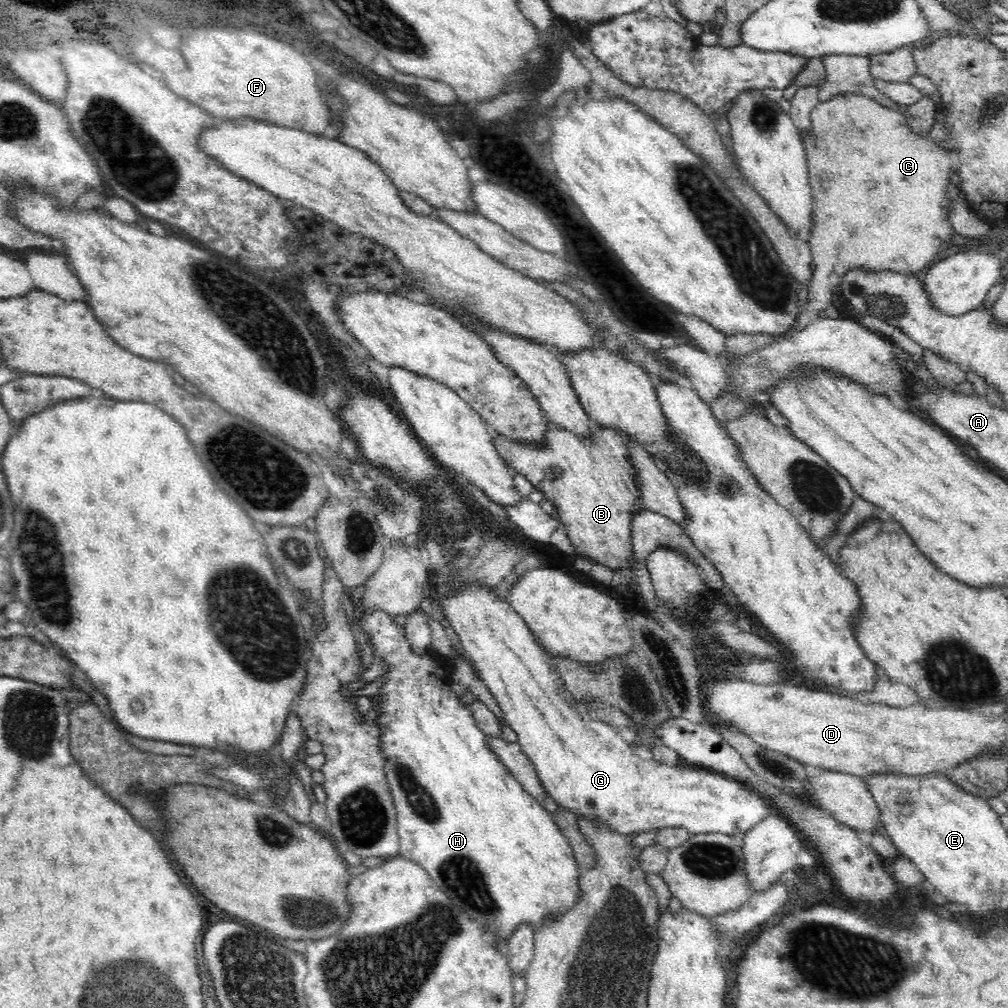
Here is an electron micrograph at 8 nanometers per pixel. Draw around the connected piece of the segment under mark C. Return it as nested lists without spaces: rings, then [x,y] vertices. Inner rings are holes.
[[[845,93],[835,95],[826,102],[819,104],[812,110],[811,115],[812,128],[810,135],[801,136],[803,145],[805,146],[805,155],[807,158],[807,167],[809,172],[809,183],[812,187],[814,195],[814,206],[812,210],[811,238],[809,245],[813,256],[813,262],[816,265],[813,271],[812,280],[808,286],[808,302],[802,303],[799,308],[797,321],[793,324],[793,332],[800,332],[809,322],[810,318],[818,317],[818,314],[828,308],[831,304],[832,286],[841,284],[843,274],[854,267],[862,267],[866,271],[896,271],[898,273],[918,274],[924,273],[930,268],[936,256],[940,256],[942,250],[946,248],[946,244],[950,238],[955,235],[952,222],[948,219],[948,208],[946,204],[949,202],[946,198],[946,190],[950,184],[950,176],[956,169],[957,162],[954,150],[946,143],[934,142],[930,136],[921,136],[915,134],[909,128],[906,122],[906,116],[902,115],[902,111],[886,108],[882,104],[875,102],[872,98],[867,98],[855,93]]]

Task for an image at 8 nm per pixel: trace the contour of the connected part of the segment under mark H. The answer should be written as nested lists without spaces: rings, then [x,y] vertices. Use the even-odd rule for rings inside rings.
[[[362,605],[355,606],[356,614],[352,614],[354,625],[352,629],[364,632],[364,636],[372,643],[374,658],[381,658],[389,666],[389,670],[381,676],[382,688],[371,698],[373,704],[379,706],[376,712],[377,726],[382,737],[380,737],[381,751],[383,752],[384,772],[389,784],[394,806],[397,810],[397,831],[400,839],[400,850],[398,856],[406,860],[418,863],[432,877],[435,884],[440,887],[452,899],[456,906],[462,908],[474,921],[482,922],[484,927],[490,931],[491,940],[508,939],[513,936],[519,924],[528,923],[534,927],[534,932],[541,929],[541,926],[552,917],[559,917],[562,913],[568,912],[580,898],[578,879],[579,868],[575,861],[573,848],[568,839],[560,833],[555,820],[544,809],[541,802],[535,799],[524,787],[514,778],[506,765],[502,764],[500,758],[492,752],[490,745],[486,743],[486,736],[476,724],[472,707],[460,703],[458,696],[450,690],[452,688],[452,667],[442,658],[439,653],[426,651],[416,653],[410,647],[410,641],[404,632],[404,626],[394,622],[384,610],[374,610],[369,615],[362,615]]]

